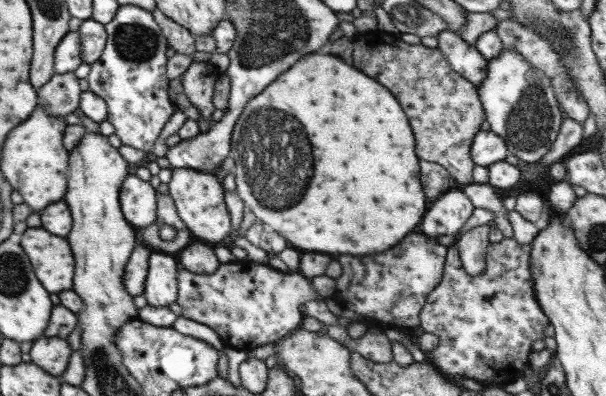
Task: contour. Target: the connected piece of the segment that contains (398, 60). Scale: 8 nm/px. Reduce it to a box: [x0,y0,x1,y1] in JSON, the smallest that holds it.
[351,30,486,185]

